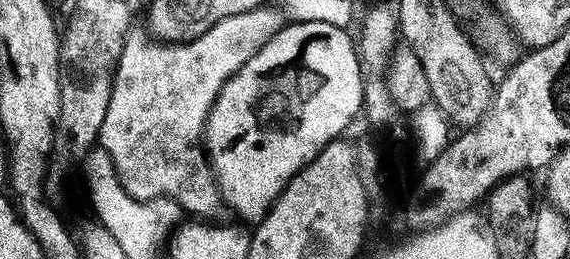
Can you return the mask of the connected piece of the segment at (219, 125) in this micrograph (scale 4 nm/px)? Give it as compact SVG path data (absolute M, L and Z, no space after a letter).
M294 21L287 24L276 35L272 35L272 39L268 39L268 43L264 43L264 47L260 47L260 51L256 51L256 55L252 55L248 59L248 63L244 63L244 67L240 67L240 71L236 71L233 77L230 77L224 83L224 87L220 91L220 95L214 100L214 106L210 109L210 114L206 120L206 132L204 134L204 148L208 154L210 168L214 171L214 176L218 179L218 186L222 190L223 196L226 198L227 204L234 205L239 215L247 217L251 223L257 223L266 216L271 205L278 200L278 196L282 194L286 184L310 164L323 147L330 144L331 141L341 138L342 133L350 125L350 120L354 116L359 116L362 104L362 65L358 61L358 51L356 41L353 36L349 37L349 32L340 27L332 27L332 23L320 23L319 21Z

